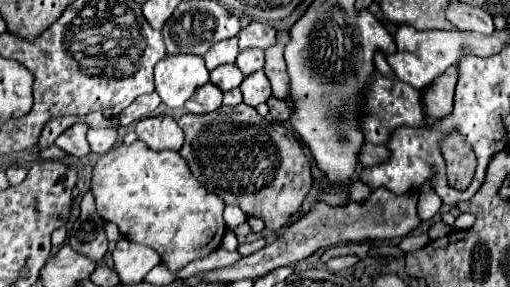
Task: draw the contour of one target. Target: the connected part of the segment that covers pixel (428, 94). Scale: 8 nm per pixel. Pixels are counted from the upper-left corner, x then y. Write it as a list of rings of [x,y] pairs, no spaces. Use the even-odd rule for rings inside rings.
[[[450,66],[442,76],[438,76],[424,92],[422,102],[430,118],[446,118],[454,106],[454,90],[458,82],[458,68]]]

